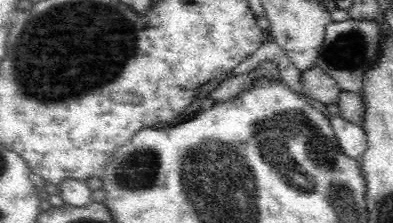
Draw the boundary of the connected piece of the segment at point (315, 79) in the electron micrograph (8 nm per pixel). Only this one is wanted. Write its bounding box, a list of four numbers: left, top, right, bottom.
[301,65,342,105]

